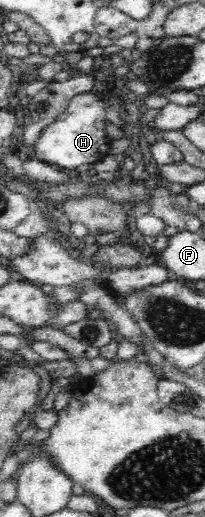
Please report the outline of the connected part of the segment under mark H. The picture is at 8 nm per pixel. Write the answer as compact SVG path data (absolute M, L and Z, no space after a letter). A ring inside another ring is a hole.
M91 91L77 94L71 98L65 112L61 112L57 116L57 120L51 122L39 134L39 140L35 142L34 146L34 158L69 172L77 171L82 164L93 166L101 161L108 154L112 142L105 134L106 108L103 101L103 98L92 94Z

